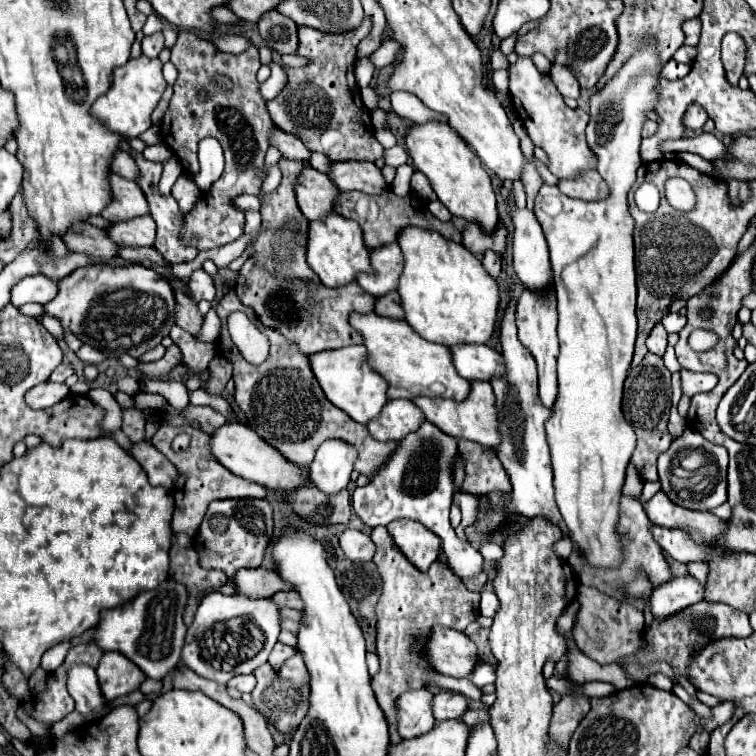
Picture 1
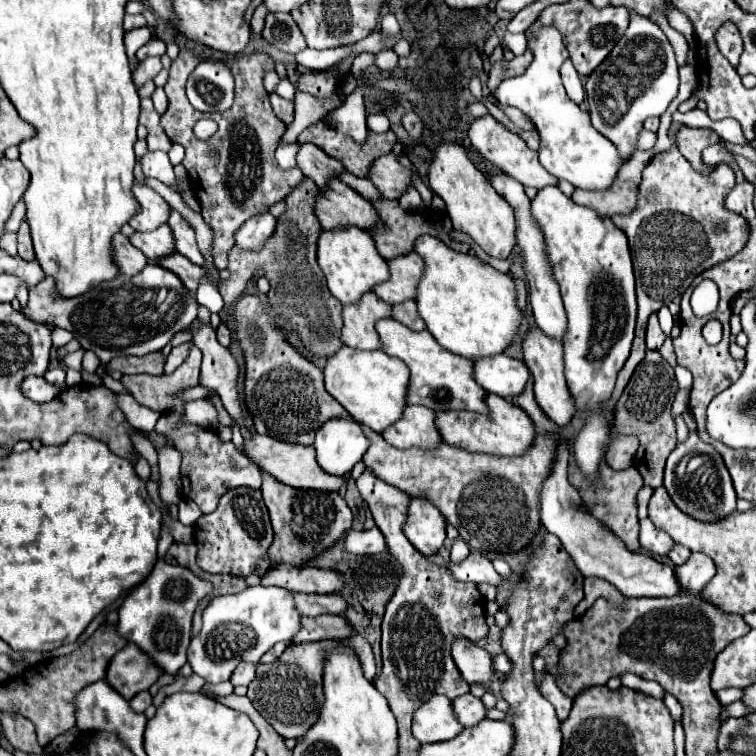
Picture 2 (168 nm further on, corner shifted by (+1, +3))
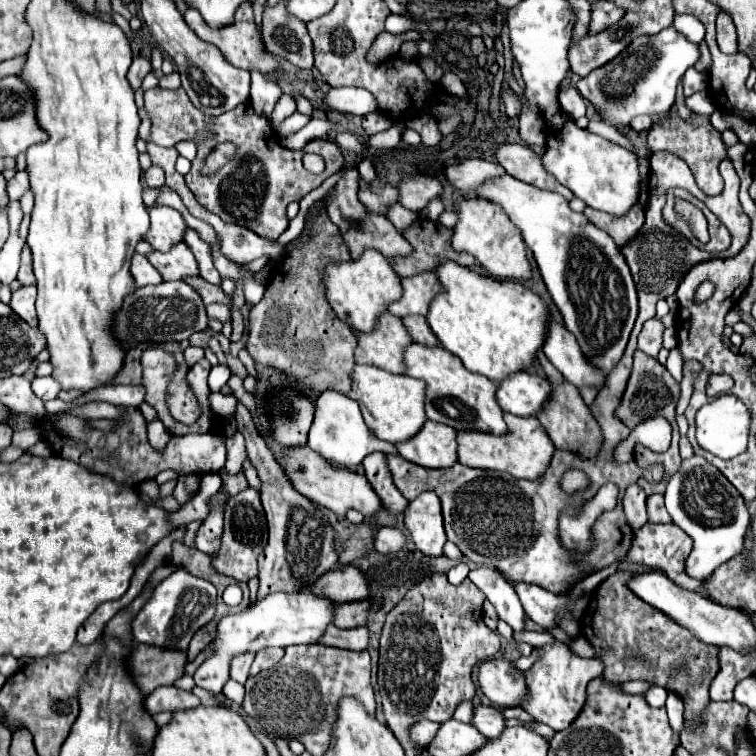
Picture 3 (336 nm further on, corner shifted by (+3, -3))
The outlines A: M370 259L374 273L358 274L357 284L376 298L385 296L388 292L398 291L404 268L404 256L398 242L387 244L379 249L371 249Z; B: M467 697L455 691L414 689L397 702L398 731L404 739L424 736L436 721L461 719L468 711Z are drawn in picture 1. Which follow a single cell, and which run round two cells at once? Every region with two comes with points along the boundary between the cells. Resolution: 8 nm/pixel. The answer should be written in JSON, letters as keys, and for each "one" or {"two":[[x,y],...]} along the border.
{"A":"one","B":{"two":[[435,690],[431,708],[436,720]]}}

